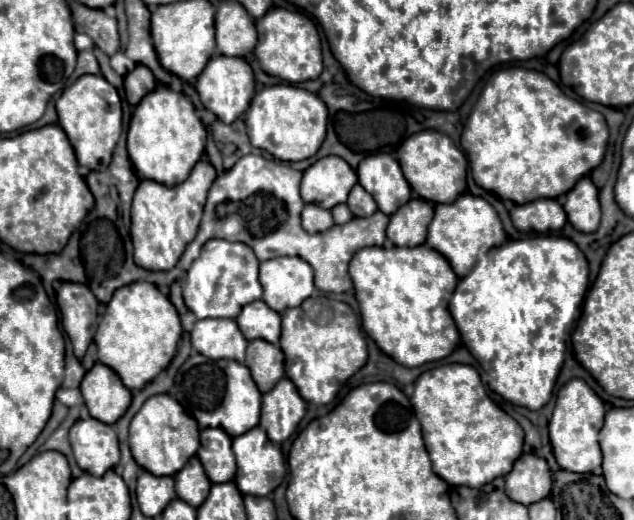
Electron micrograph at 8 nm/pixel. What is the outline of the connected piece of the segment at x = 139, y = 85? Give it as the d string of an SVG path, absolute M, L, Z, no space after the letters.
M136 66L130 74L126 74L124 88L126 88L126 100L132 106L136 106L148 92L156 88L156 80L146 66Z

